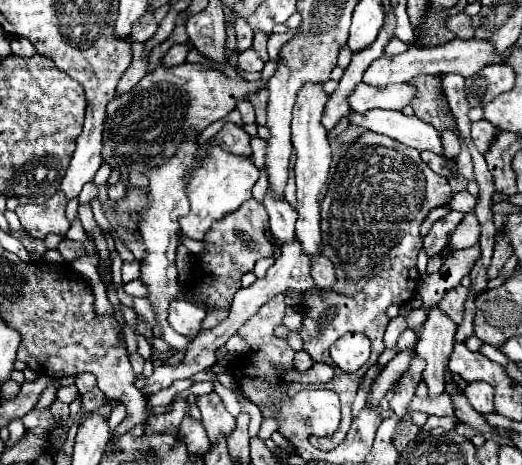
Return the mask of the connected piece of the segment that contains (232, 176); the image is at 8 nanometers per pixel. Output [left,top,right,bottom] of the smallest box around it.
[180,145,260,239]

